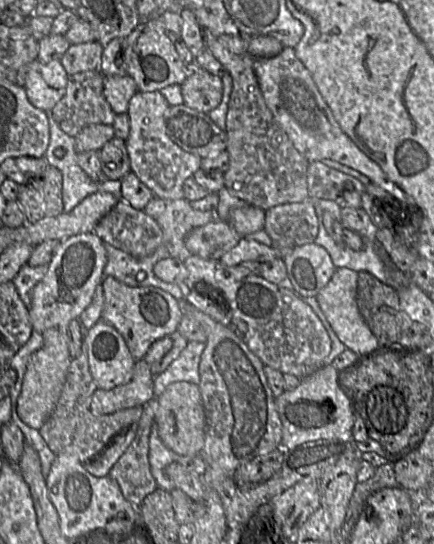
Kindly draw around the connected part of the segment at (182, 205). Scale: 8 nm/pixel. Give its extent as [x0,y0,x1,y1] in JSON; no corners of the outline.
[143,196,224,262]

